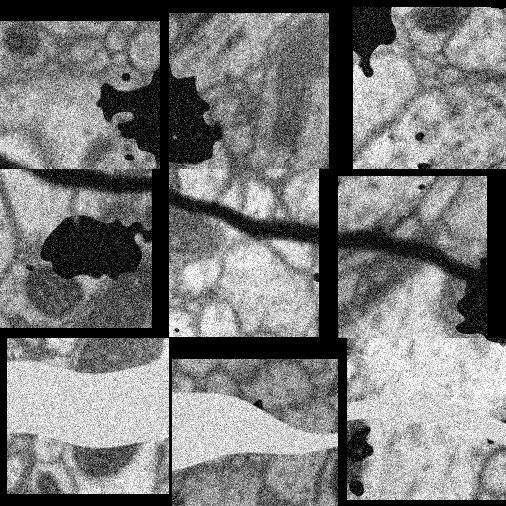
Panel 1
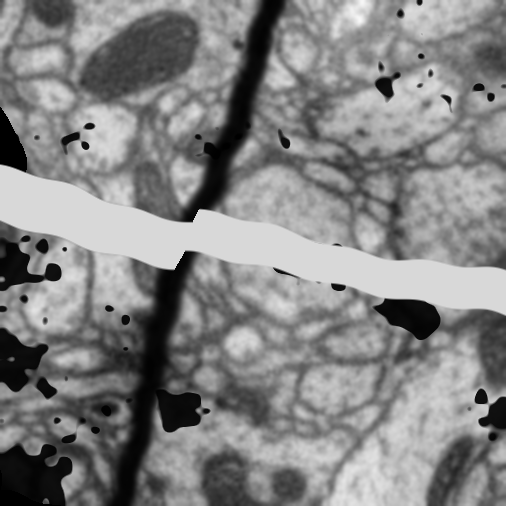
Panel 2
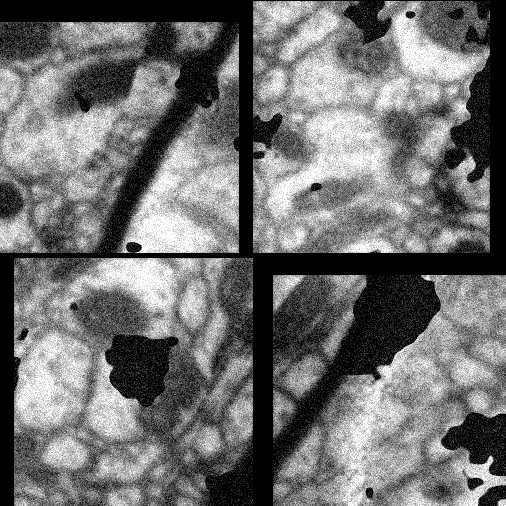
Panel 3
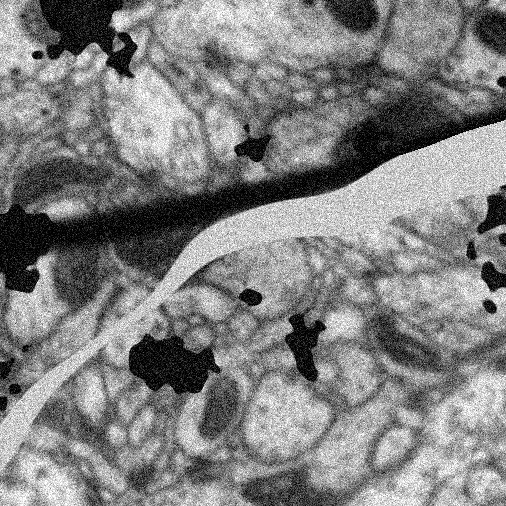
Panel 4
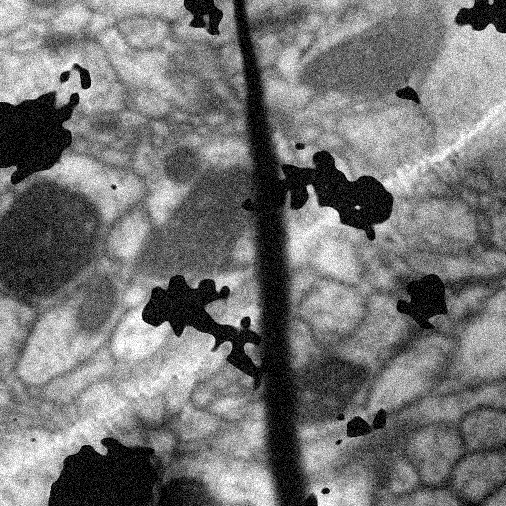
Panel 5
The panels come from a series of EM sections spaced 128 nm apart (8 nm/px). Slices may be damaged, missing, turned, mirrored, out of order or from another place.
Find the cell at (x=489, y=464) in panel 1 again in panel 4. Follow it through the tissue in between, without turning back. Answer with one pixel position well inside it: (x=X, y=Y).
(x=485, y=483)

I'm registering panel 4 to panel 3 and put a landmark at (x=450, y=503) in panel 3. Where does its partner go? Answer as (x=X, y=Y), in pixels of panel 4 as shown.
(x=379, y=491)

